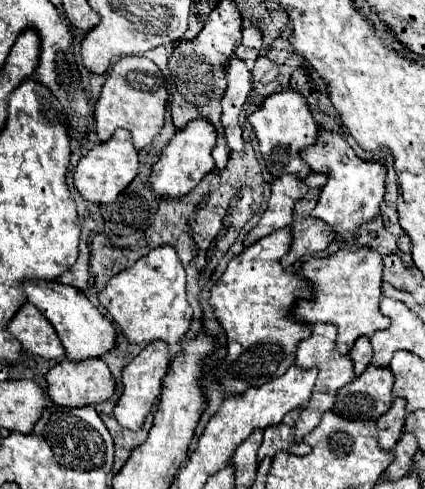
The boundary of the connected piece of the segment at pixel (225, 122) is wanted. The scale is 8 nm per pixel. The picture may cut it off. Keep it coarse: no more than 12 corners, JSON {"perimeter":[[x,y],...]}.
{"perimeter":[[244,60],[228,62],[222,126],[232,152],[242,152],[238,116],[252,90]]}

